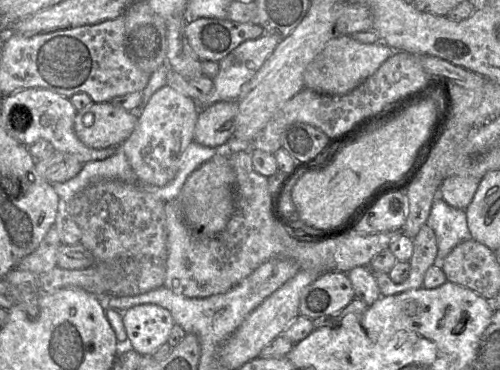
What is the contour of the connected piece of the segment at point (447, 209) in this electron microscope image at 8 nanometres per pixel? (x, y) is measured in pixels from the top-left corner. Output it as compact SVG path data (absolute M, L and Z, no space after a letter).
M441 197L432 203L426 225L434 231L437 239L437 256L433 265L441 269L444 259L455 246L472 239L465 210L448 205Z

